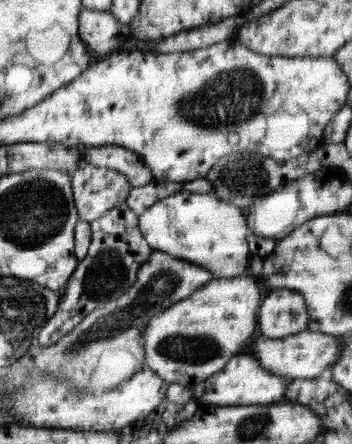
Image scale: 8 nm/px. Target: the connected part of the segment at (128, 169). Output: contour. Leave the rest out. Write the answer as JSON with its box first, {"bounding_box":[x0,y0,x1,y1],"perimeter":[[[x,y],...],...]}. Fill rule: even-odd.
{"bounding_box":[81,146,154,187],"perimeter":[[[102,146],[87,148],[81,153],[82,164],[95,167],[109,168],[126,175],[133,187],[147,186],[154,181],[149,166],[139,159],[134,151],[129,151],[119,146]]]}

